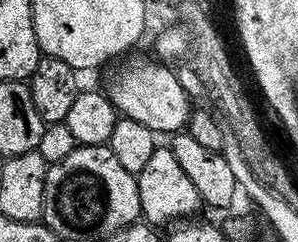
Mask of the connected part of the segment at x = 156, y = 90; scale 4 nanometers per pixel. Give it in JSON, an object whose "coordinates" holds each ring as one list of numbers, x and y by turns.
{"coordinates":[[152,56,132,58,113,76,106,93,123,117,146,124,146,128,155,130,157,135,171,136,187,127,194,110,194,106,188,103,188,94,179,76,172,69,171,65,163,64]]}

